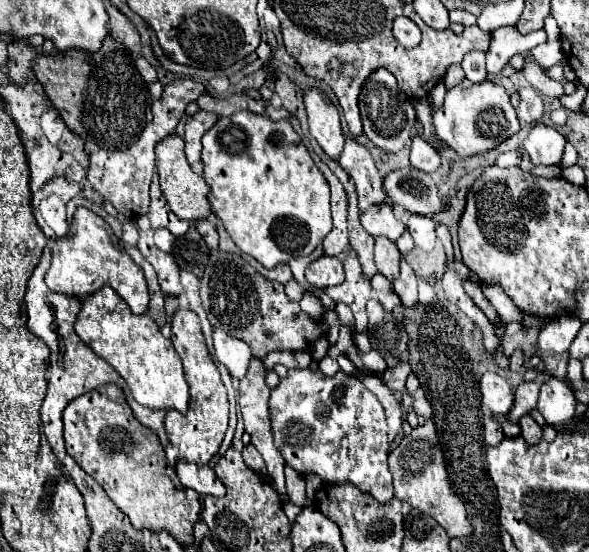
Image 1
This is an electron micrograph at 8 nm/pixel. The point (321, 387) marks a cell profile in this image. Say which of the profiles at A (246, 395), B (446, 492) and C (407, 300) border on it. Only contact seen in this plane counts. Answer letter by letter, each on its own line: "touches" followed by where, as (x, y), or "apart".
A: touches (271, 429)
B: touches (390, 473)
C: apart

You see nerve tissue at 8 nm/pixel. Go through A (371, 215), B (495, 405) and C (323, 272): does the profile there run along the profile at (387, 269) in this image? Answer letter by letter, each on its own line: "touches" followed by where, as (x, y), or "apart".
A: touches (386, 237)
B: apart
C: apart

